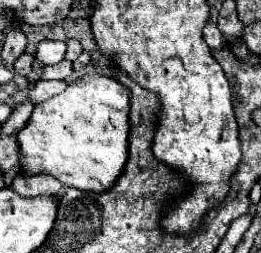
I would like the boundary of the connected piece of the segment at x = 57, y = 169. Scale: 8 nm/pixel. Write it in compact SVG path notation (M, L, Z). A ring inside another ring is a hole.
M83 74L71 80L63 94L35 104L17 144L21 174L49 174L63 186L105 192L127 162L129 90L111 76Z

